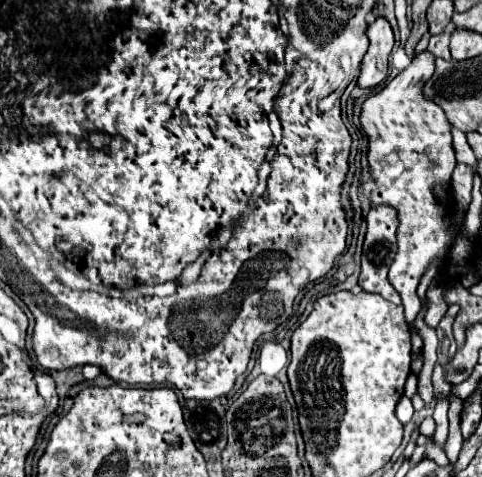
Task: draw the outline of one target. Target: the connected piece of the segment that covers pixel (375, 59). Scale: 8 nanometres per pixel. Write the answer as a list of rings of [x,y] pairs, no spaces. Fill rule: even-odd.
[[[377,17],[369,29],[369,49],[361,61],[361,75],[357,79],[359,87],[375,87],[387,77],[387,59],[393,49],[393,31],[385,17]]]

